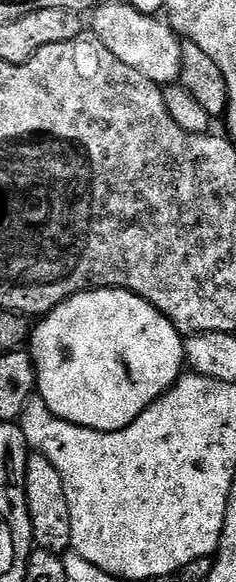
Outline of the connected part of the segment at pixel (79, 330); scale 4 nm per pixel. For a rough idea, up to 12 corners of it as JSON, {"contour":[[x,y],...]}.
{"contour":[[119,288],[31,331],[54,416],[121,430],[181,377],[185,339]]}

